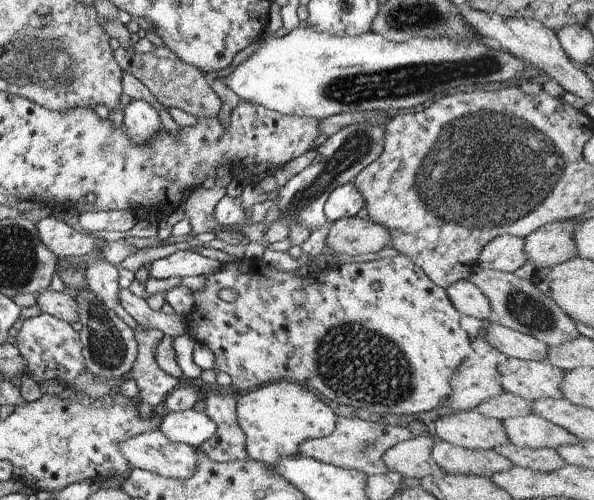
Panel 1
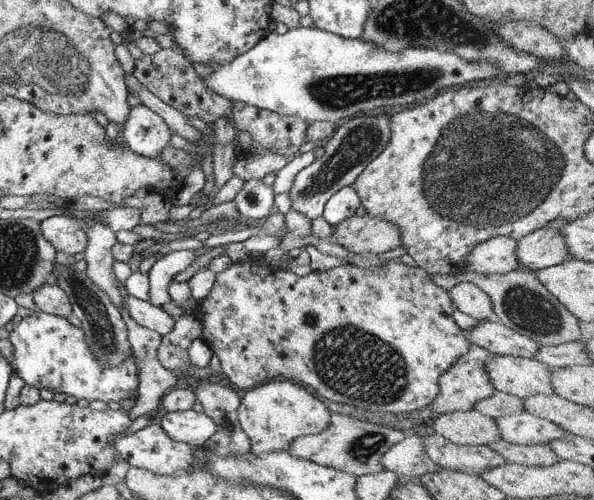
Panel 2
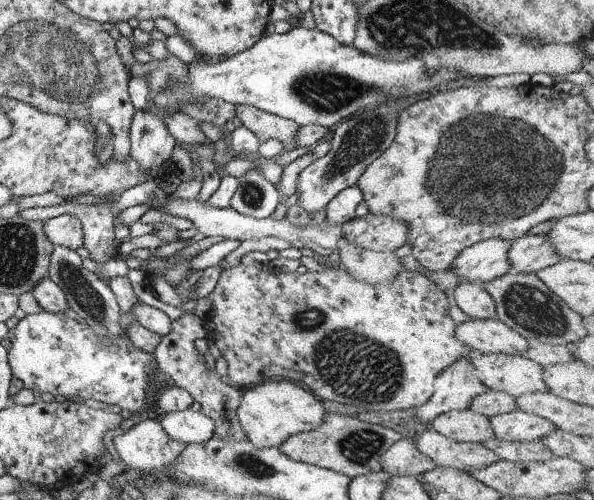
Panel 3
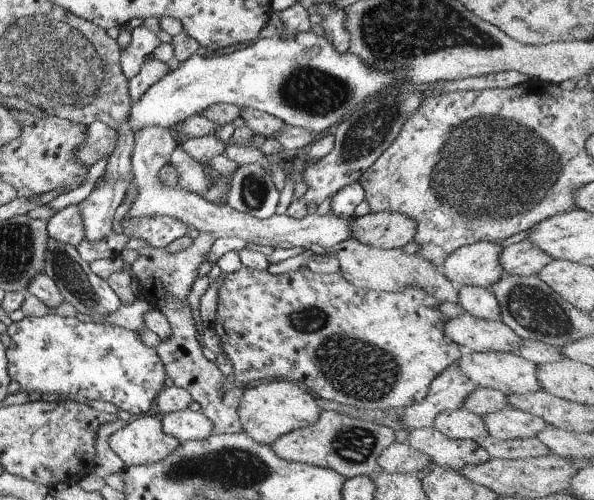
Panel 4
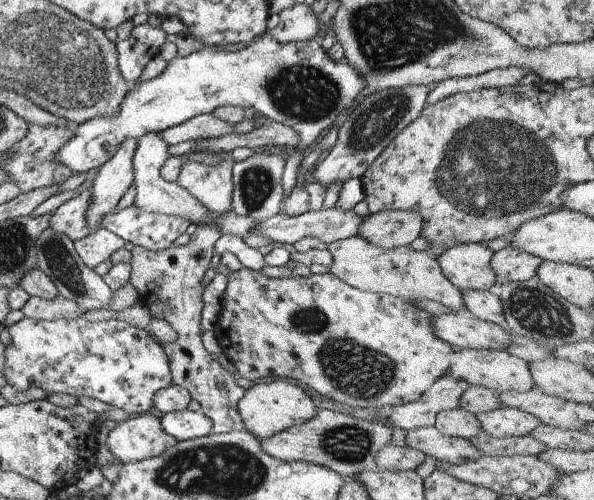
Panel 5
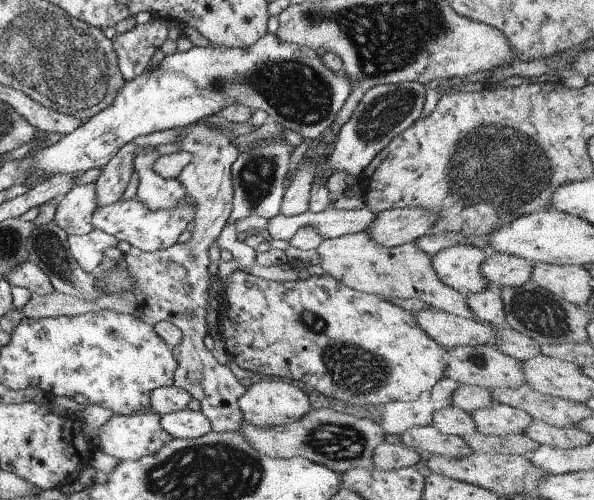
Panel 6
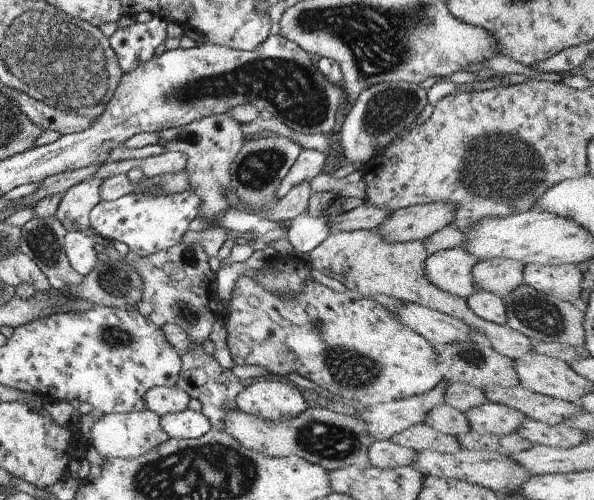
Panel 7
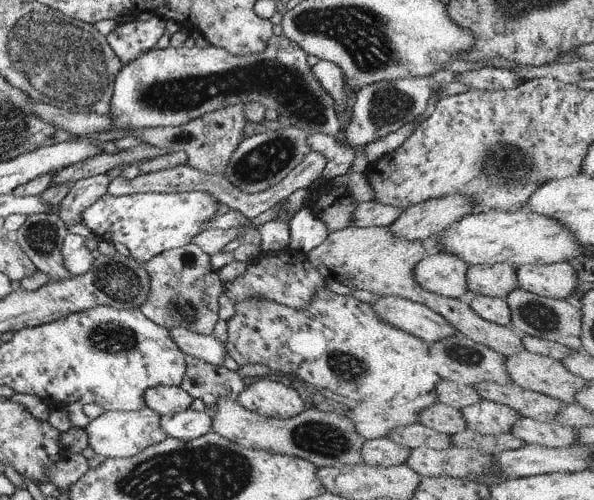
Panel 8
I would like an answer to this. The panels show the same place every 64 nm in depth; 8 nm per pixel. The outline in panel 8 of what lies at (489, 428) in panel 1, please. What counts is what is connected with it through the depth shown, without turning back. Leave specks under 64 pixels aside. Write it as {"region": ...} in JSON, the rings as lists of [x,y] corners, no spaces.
{"region":[[[436,402],[425,408],[419,416],[419,422],[433,428],[439,434],[457,435],[466,430],[467,424],[461,411]]]}

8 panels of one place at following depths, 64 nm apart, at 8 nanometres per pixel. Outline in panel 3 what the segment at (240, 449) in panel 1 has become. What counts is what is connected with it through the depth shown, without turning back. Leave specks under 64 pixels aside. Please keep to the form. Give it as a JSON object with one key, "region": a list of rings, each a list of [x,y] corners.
{"region":[[[184,313],[178,319],[171,322],[171,331],[161,337],[161,341],[155,348],[155,356],[158,368],[170,378],[171,383],[187,390],[193,400],[200,402],[201,412],[215,422],[215,432],[212,435],[216,440],[241,442],[248,440],[241,427],[237,410],[240,406],[243,391],[232,386],[227,379],[220,378],[216,371],[208,372],[205,362],[200,358],[195,349],[197,339],[207,336],[204,321],[191,313]]]}

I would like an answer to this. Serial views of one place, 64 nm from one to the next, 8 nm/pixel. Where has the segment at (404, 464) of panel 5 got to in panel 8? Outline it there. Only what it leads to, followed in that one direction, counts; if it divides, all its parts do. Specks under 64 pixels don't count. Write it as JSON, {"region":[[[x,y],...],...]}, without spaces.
{"region":[[[392,438],[367,439],[362,445],[362,456],[366,464],[391,467],[407,462],[411,449],[399,445]]]}

